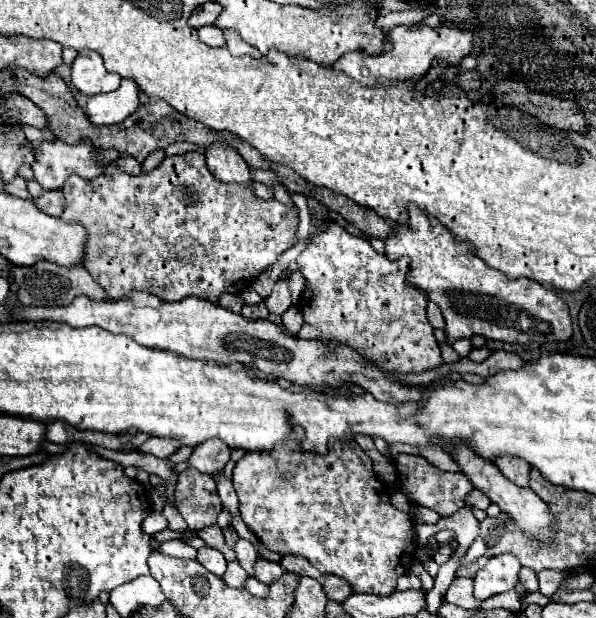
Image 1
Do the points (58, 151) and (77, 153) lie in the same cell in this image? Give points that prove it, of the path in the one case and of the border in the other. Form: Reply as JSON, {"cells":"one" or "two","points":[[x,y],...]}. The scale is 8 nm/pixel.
{"cells":"one","points":[[68,151]]}

